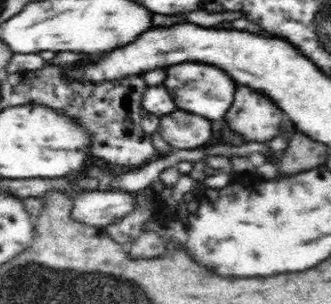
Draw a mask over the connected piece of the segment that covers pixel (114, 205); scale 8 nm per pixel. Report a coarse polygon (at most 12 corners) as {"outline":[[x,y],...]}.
{"outline":[[81,191],[72,218],[104,228],[134,209],[132,193]]}

